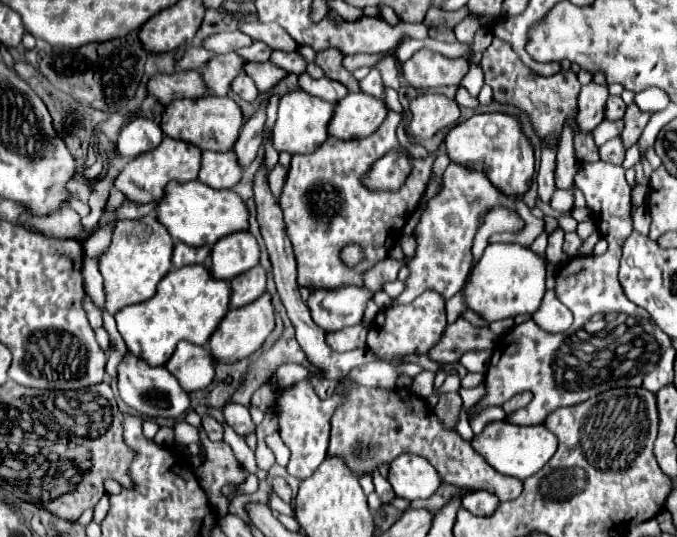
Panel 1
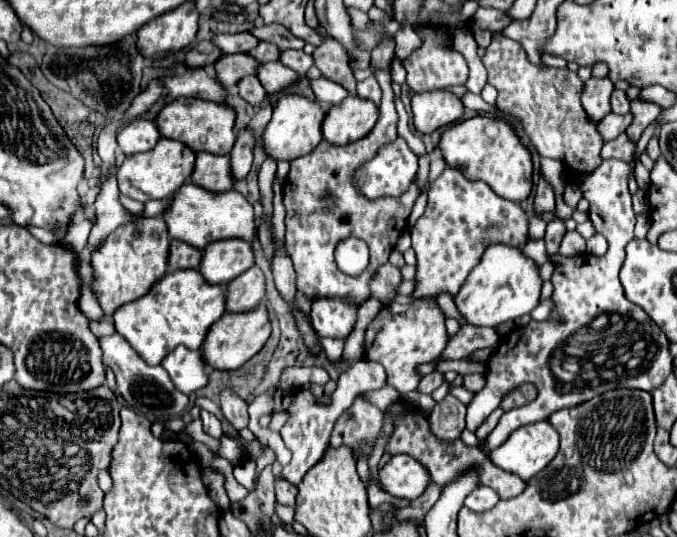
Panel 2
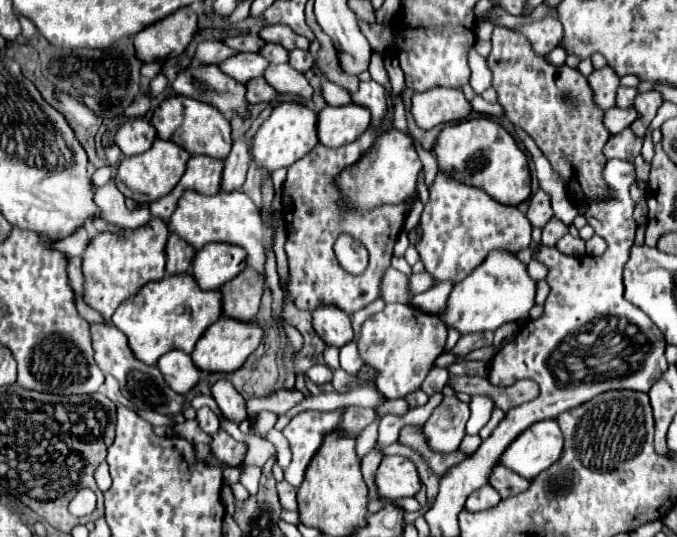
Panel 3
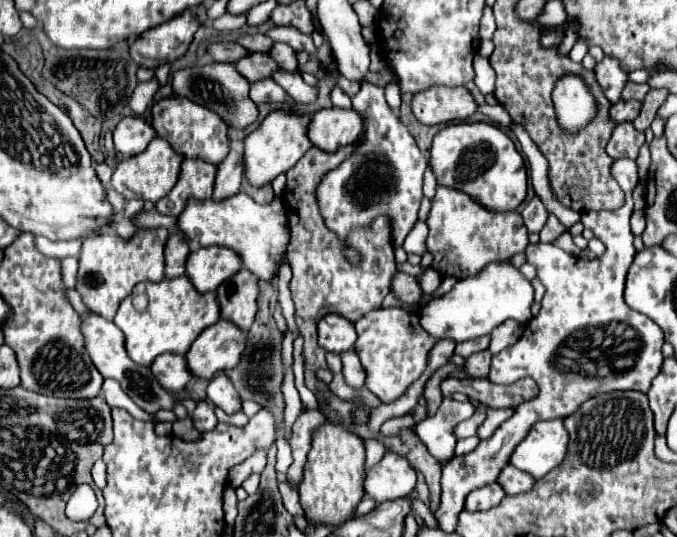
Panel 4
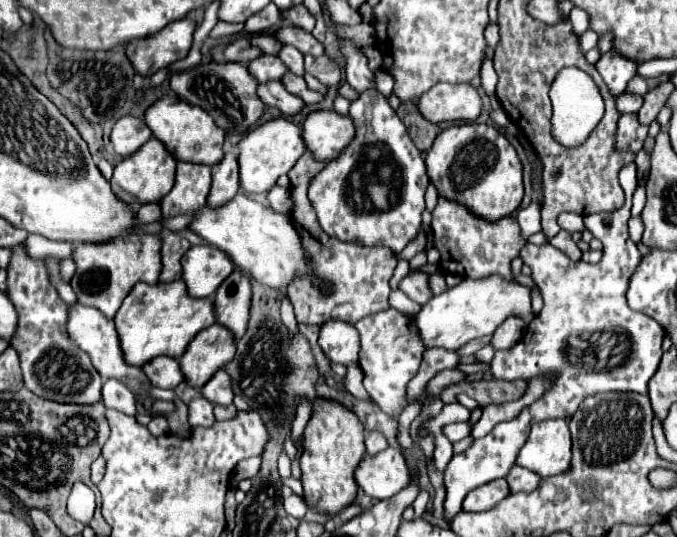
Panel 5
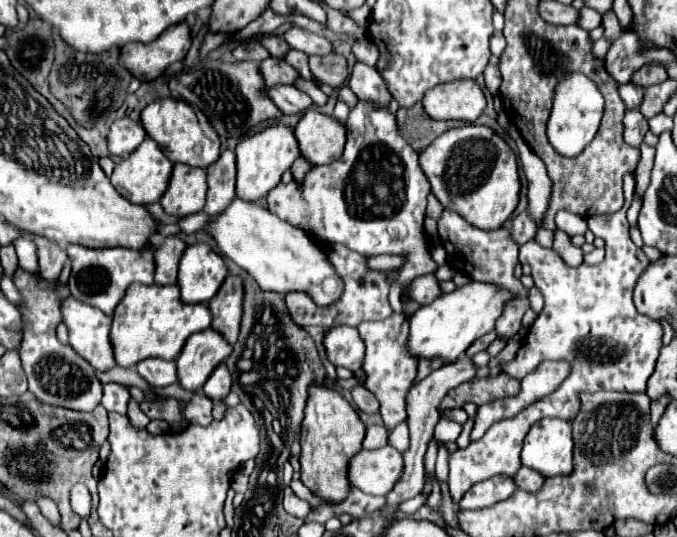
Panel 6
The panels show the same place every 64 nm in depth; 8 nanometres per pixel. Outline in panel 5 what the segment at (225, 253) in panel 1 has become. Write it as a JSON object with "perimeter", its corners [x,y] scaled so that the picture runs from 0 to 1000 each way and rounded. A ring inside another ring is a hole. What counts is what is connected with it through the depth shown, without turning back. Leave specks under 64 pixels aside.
{"perimeter":[[[307,454],[284,458],[272,480],[272,525],[278,533],[281,551],[307,555],[316,551],[319,536],[346,507],[346,488],[328,466],[319,466]]]}

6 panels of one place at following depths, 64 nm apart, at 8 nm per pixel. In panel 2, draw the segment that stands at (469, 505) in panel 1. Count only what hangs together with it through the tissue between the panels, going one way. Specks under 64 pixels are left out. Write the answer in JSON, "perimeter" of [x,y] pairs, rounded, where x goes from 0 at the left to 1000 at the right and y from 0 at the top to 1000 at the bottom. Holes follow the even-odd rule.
{"perimeter":[[[706,905],[703,912],[697,912],[691,924],[688,924],[688,935],[685,942],[694,946],[697,953],[718,953],[724,946],[730,946],[736,939],[736,920],[727,912],[727,909],[718,909],[718,905]]]}

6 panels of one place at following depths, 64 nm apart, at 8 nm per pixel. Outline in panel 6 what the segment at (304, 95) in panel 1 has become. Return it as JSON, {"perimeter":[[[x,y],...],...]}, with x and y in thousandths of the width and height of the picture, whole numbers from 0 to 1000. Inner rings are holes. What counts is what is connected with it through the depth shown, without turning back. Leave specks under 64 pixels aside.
{"perimeter":[[[405,231],[405,235],[396,235],[366,257],[360,257],[349,272],[349,305],[352,305],[349,365],[363,376],[384,372],[414,339],[414,328],[431,309],[431,302],[440,291],[443,291],[440,261],[434,253],[434,238],[428,238],[428,235]]]}

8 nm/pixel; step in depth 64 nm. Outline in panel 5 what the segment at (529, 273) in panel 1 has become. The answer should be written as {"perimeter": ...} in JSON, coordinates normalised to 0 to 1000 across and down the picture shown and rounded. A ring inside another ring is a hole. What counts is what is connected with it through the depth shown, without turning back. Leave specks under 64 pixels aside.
{"perimeter":[[[736,510],[709,521],[685,518],[677,533],[653,544],[650,551],[635,555],[632,566],[623,570],[623,585],[617,581],[614,588],[620,629],[626,633],[629,648],[656,644],[662,652],[677,652],[679,644],[685,644],[700,629],[730,622],[730,615],[750,588],[765,588],[777,603],[783,603],[789,592],[783,574],[783,551],[786,551],[786,536],[765,529],[762,521],[739,518]]]}

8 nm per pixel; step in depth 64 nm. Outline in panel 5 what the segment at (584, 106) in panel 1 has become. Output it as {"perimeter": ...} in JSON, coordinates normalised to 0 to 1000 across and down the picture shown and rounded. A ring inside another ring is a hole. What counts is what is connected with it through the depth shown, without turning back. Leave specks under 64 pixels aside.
{"perimeter":[[[901,93],[901,97],[889,101],[889,108],[880,115],[880,130],[892,145],[904,179],[916,179],[925,168],[931,145],[936,142],[939,119],[928,108],[922,108],[919,101]]]}

